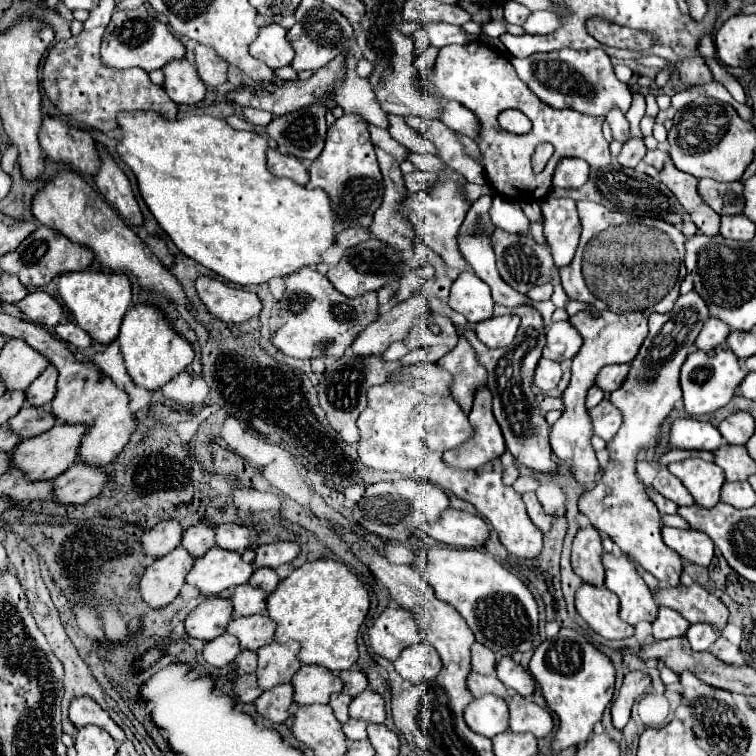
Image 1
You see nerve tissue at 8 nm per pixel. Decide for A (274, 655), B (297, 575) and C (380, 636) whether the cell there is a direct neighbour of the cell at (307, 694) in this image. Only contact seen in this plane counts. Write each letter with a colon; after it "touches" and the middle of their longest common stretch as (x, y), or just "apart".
A: touches (295, 673)
B: touches (321, 666)
C: apart

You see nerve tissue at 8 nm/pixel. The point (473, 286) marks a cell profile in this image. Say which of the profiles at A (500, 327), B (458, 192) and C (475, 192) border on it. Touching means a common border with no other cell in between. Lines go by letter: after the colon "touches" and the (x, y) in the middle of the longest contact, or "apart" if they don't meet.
A: touches (484, 319)
B: touches (460, 273)
C: apart

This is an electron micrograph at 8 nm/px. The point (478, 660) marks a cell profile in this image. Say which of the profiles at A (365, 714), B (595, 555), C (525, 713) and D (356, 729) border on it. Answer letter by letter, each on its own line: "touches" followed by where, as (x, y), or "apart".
A: apart
B: apart
C: apart
D: apart

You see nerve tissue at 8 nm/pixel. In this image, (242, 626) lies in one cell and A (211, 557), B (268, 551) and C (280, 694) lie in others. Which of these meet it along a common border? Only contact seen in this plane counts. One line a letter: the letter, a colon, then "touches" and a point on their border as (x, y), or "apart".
A: apart
B: apart
C: apart

